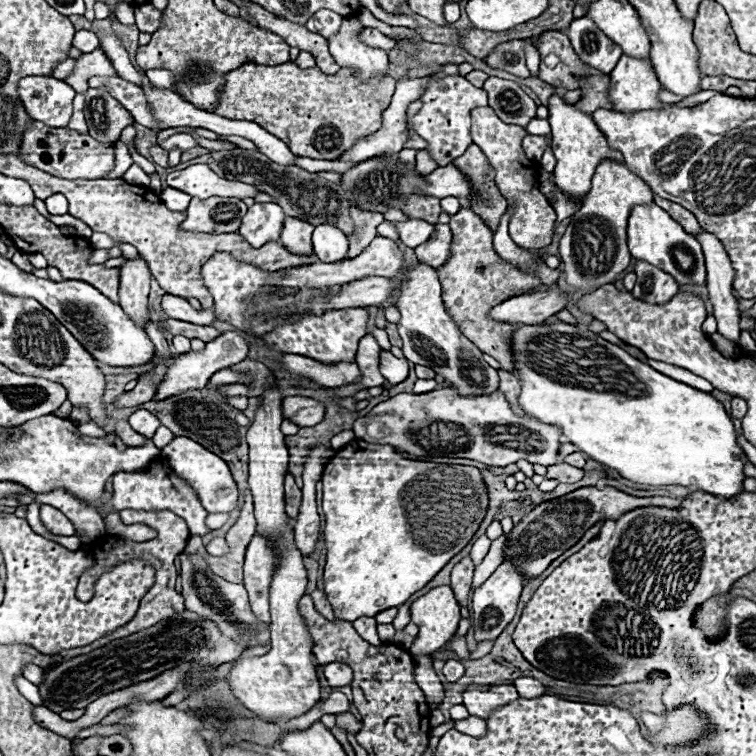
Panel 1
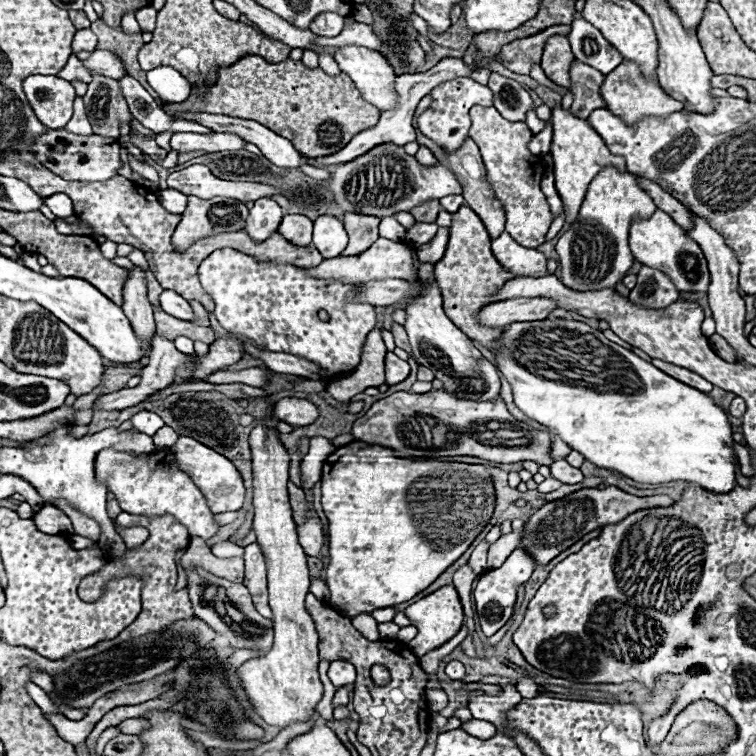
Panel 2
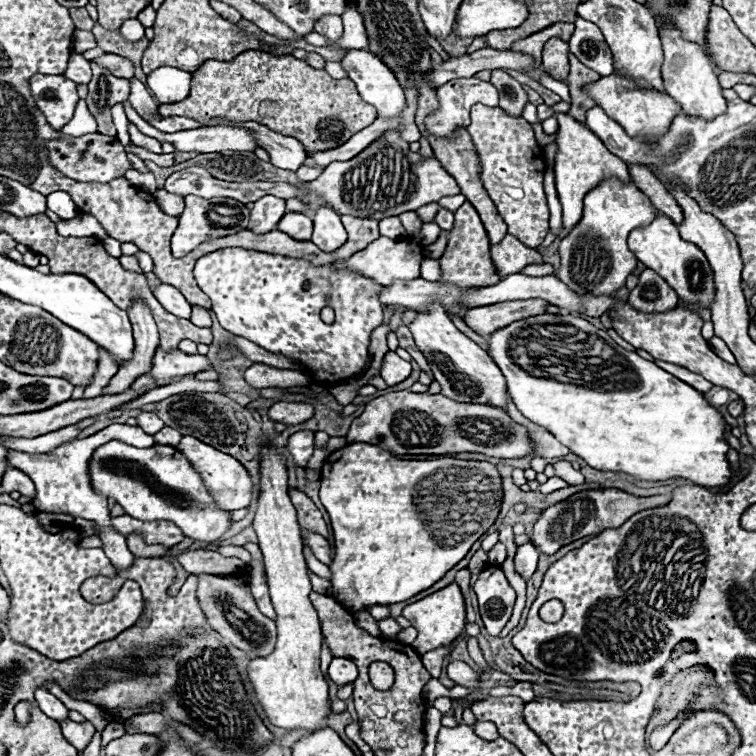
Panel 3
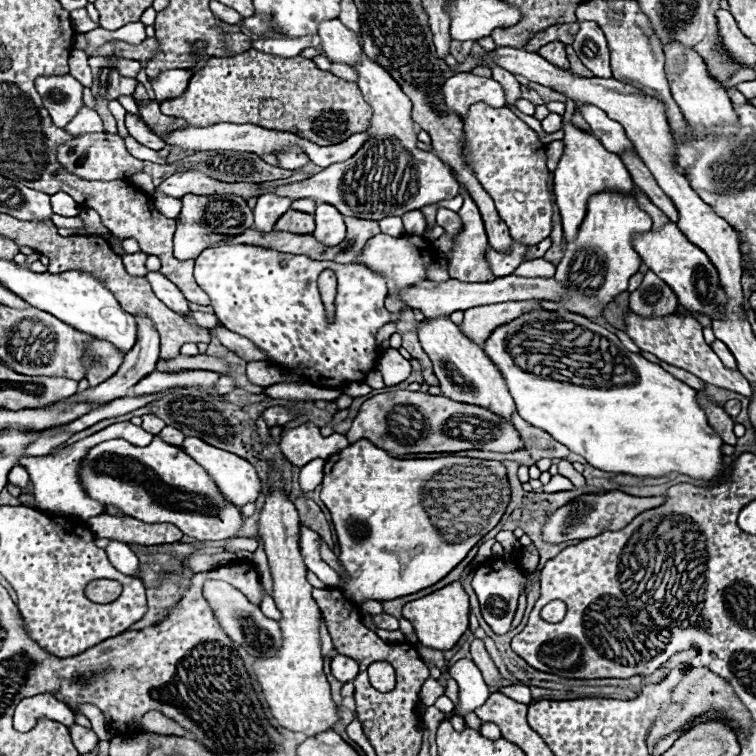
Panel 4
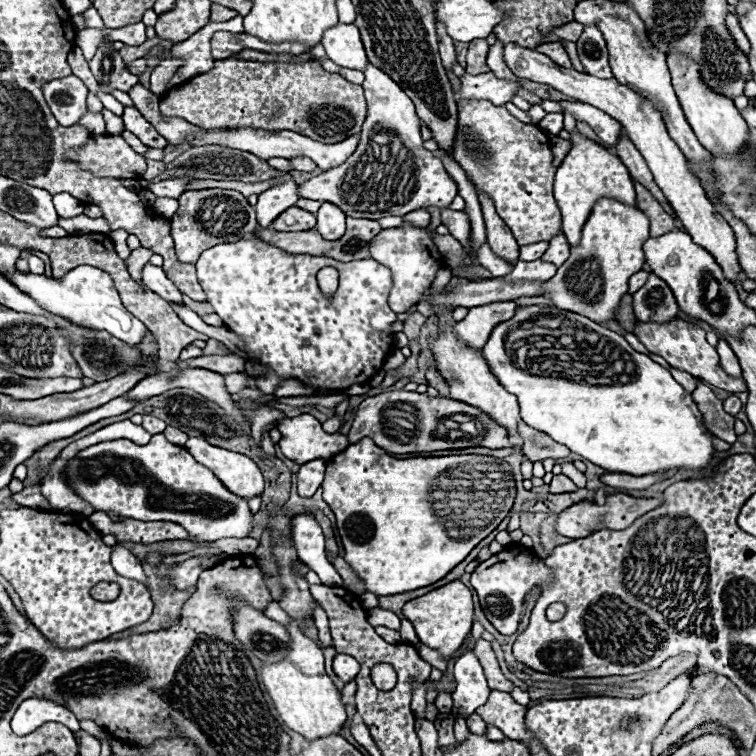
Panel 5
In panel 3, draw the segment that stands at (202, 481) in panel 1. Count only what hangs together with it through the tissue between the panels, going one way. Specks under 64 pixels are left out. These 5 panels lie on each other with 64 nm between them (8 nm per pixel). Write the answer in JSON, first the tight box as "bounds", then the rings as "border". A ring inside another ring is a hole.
{"bounds":[176,436,252,510],"border":[[[184,436],[180,440],[180,444],[176,446],[186,460],[194,466],[194,470],[198,470],[198,474],[202,474],[202,480],[206,482],[210,494],[214,494],[214,502],[218,502],[220,510],[238,510],[238,508],[246,508],[250,504],[250,492],[252,492],[252,482],[248,472],[244,470],[244,466],[234,460],[232,456],[218,452],[212,446],[206,446],[204,442],[192,438],[192,436]]]}

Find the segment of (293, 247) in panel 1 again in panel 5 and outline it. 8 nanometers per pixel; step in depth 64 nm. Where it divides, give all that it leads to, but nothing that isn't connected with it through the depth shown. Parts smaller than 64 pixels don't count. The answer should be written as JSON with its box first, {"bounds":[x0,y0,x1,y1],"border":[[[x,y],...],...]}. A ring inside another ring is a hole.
{"bounds":[272,206,316,230],"border":[[[296,206],[288,208],[272,222],[274,230],[312,230],[314,226],[316,226],[316,216]]]}

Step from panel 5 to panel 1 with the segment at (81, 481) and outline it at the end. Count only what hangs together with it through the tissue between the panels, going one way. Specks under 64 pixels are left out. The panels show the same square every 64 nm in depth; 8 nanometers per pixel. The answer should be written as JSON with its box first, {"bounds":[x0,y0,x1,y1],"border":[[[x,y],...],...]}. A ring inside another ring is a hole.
{"bounds":[100,456,208,536],"border":[[[158,456],[150,464],[150,468],[142,470],[142,472],[116,472],[112,480],[114,480],[114,496],[102,504],[102,508],[100,508],[102,518],[110,510],[126,510],[126,508],[132,508],[132,510],[172,510],[174,514],[178,514],[180,518],[186,520],[190,534],[202,536],[208,532],[208,528],[204,524],[204,518],[208,516],[208,512],[202,508],[194,490],[170,470],[166,458]]]}

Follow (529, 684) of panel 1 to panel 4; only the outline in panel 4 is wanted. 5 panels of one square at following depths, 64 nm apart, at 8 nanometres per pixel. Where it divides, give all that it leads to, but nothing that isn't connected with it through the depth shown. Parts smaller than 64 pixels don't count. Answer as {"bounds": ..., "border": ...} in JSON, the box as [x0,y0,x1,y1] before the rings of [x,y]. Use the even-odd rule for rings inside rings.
{"bounds":[498,684,532,704],"border":[[[514,684],[514,686],[502,686],[498,688],[498,692],[522,702],[522,704],[530,704],[532,702],[532,694],[530,694],[530,688],[526,684]]]}

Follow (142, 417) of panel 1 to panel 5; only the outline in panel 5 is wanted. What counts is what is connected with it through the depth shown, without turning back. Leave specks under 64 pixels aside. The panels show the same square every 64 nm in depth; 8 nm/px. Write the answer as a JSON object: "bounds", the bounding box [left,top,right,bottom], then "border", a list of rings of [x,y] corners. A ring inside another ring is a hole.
{"bounds":[142,414,166,434],"border":[[[146,414],[144,416],[144,424],[142,424],[150,434],[160,434],[160,432],[164,432],[164,428],[166,428],[166,422],[162,422],[160,418],[156,418],[156,416],[150,416],[150,414]]]}

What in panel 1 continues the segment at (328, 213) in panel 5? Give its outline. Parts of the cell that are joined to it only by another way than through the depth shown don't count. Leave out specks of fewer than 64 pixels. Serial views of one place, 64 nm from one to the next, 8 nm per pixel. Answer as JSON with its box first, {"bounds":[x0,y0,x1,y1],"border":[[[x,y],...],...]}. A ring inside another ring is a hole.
{"bounds":[312,224,348,262],"border":[[[332,224],[316,226],[312,244],[314,244],[314,254],[322,262],[342,262],[342,258],[348,258],[348,240]]]}

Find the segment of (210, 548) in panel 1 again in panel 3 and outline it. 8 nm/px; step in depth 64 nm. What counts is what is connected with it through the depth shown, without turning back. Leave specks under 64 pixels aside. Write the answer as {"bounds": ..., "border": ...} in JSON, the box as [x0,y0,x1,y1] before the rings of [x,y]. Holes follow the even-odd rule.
{"bounds":[217,546,250,564],"border":[[[219,546],[217,550],[220,554],[226,557],[237,557],[246,564],[250,562],[250,553],[245,550],[242,546]]]}

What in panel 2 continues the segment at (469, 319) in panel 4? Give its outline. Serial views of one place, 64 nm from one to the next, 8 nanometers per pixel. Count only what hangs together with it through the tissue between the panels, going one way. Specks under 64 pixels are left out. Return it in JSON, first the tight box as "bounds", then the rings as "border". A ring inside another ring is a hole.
{"bounds":[478,298,558,326],"border":[[[512,298],[506,302],[494,302],[480,310],[478,320],[484,326],[508,326],[512,322],[546,320],[550,312],[558,308],[552,298]]]}

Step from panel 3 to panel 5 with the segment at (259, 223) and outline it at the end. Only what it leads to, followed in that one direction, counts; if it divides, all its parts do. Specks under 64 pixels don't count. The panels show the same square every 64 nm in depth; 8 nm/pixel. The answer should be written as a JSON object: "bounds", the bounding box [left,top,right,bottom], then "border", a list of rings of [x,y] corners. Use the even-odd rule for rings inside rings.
{"bounds":[256,176,296,228],"border":[[[282,176],[282,184],[268,188],[266,192],[258,194],[258,204],[256,204],[256,216],[258,216],[258,226],[268,228],[278,214],[288,210],[290,206],[296,204],[296,182],[292,176]]]}

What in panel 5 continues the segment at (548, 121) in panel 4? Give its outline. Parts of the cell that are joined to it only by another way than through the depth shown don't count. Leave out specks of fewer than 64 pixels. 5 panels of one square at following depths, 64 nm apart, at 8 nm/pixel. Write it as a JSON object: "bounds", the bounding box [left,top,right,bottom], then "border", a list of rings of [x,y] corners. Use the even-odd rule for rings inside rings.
{"bounds":[540,114,562,136],"border":[[[546,114],[542,120],[540,120],[540,130],[546,132],[548,136],[556,136],[560,130],[562,130],[562,114]]]}

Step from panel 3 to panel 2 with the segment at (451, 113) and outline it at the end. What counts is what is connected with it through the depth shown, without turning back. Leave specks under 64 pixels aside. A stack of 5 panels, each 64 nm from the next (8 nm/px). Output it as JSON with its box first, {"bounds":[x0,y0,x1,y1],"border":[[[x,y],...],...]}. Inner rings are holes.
{"bounds":[416,78,492,152],"border":[[[454,78],[448,82],[442,82],[438,88],[430,92],[430,106],[424,110],[424,114],[418,116],[416,126],[418,130],[434,140],[438,146],[442,146],[446,152],[452,152],[462,146],[462,142],[468,138],[471,121],[469,119],[469,110],[472,106],[490,106],[492,104],[492,90],[488,86],[482,86],[470,78]]]}

